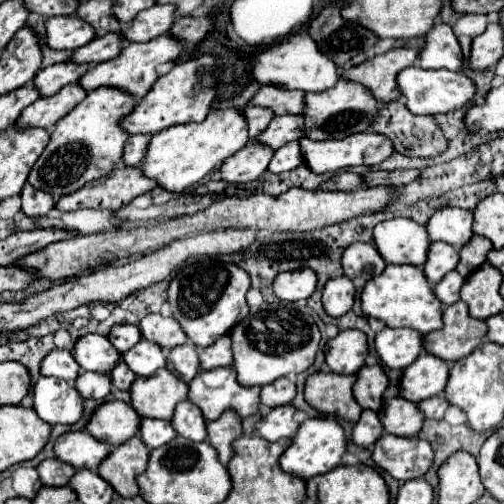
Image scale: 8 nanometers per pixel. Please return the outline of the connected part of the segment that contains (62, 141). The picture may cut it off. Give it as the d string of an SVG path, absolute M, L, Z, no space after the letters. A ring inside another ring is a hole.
M98 87L90 91L82 103L78 103L66 117L56 123L50 143L32 167L28 183L34 189L50 193L58 201L62 195L70 195L86 183L110 175L116 163L122 161L122 149L130 137L120 127L120 121L130 115L134 105L134 95L116 87Z

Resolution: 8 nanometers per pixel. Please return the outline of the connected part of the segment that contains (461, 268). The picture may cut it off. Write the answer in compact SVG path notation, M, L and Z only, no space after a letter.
M472 235L472 239L470 239L470 241L466 243L466 247L462 247L462 251L460 251L460 261L458 261L456 271L458 271L462 277L468 277L472 271L476 271L476 269L486 261L486 253L488 253L490 249L492 249L490 239Z

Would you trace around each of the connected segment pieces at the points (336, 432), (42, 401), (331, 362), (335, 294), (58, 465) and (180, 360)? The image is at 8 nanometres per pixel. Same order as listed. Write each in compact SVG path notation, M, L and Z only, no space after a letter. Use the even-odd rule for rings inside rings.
M314 417L300 423L296 435L292 437L290 447L280 457L280 465L282 465L282 471L294 477L310 479L338 467L344 451L346 451L346 435L338 425L338 421L334 417Z
M40 377L34 385L34 411L50 425L72 425L82 417L82 397L68 381Z
M354 329L340 331L334 339L328 341L326 363L334 373L354 375L360 371L366 357L368 357L368 343L362 331Z
M336 277L326 283L322 291L322 307L328 317L342 317L352 309L354 303L354 285L348 277Z
M46 459L36 467L40 481L44 487L62 487L68 485L68 479L74 475L74 467L58 461L58 459Z
M184 343L170 349L166 359L166 369L178 375L184 383L190 383L190 379L194 379L194 375L200 371L196 347L192 343Z

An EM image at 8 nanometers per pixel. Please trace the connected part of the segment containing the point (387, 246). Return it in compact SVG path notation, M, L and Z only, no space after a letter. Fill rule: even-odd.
M390 219L374 227L374 245L386 263L424 265L430 245L426 227L412 219Z

